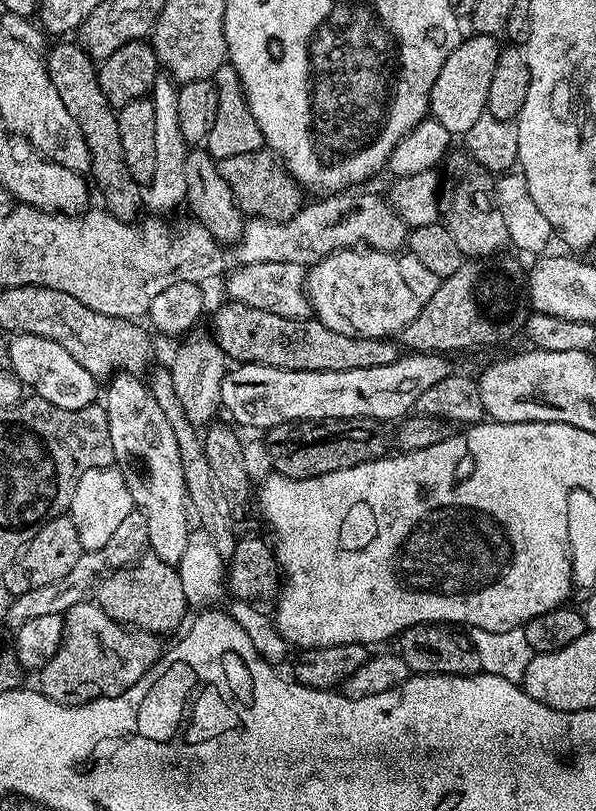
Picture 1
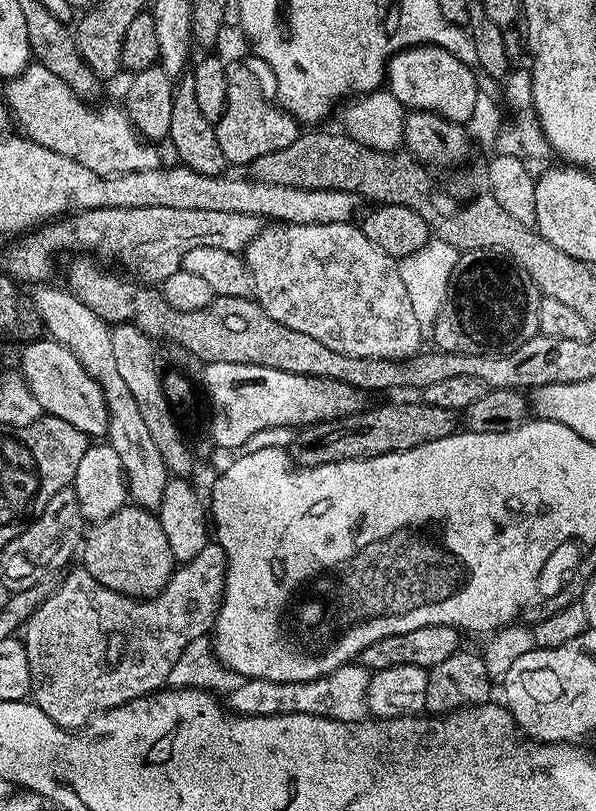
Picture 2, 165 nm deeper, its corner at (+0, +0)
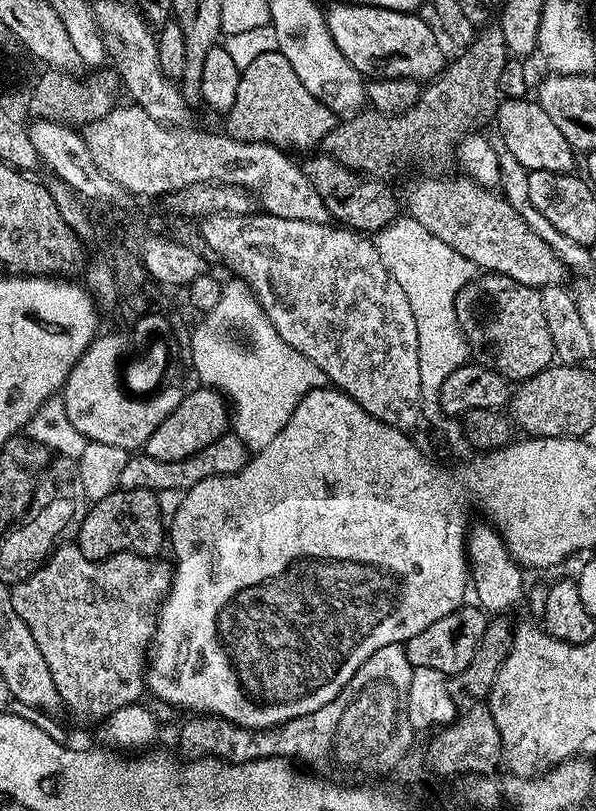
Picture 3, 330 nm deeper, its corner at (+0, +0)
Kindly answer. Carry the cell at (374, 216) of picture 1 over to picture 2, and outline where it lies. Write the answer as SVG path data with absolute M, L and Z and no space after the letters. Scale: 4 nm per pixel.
M166 206L149 208L99 208L89 212L76 212L71 218L56 218L27 234L21 235L4 252L3 271L19 281L44 282L52 272L52 259L59 252L67 254L95 254L101 261L117 260L121 269L144 282L162 282L170 274L181 271L182 258L198 246L214 246L218 250L243 253L249 242L260 233L262 220L250 214L226 214L223 210L174 210Z

